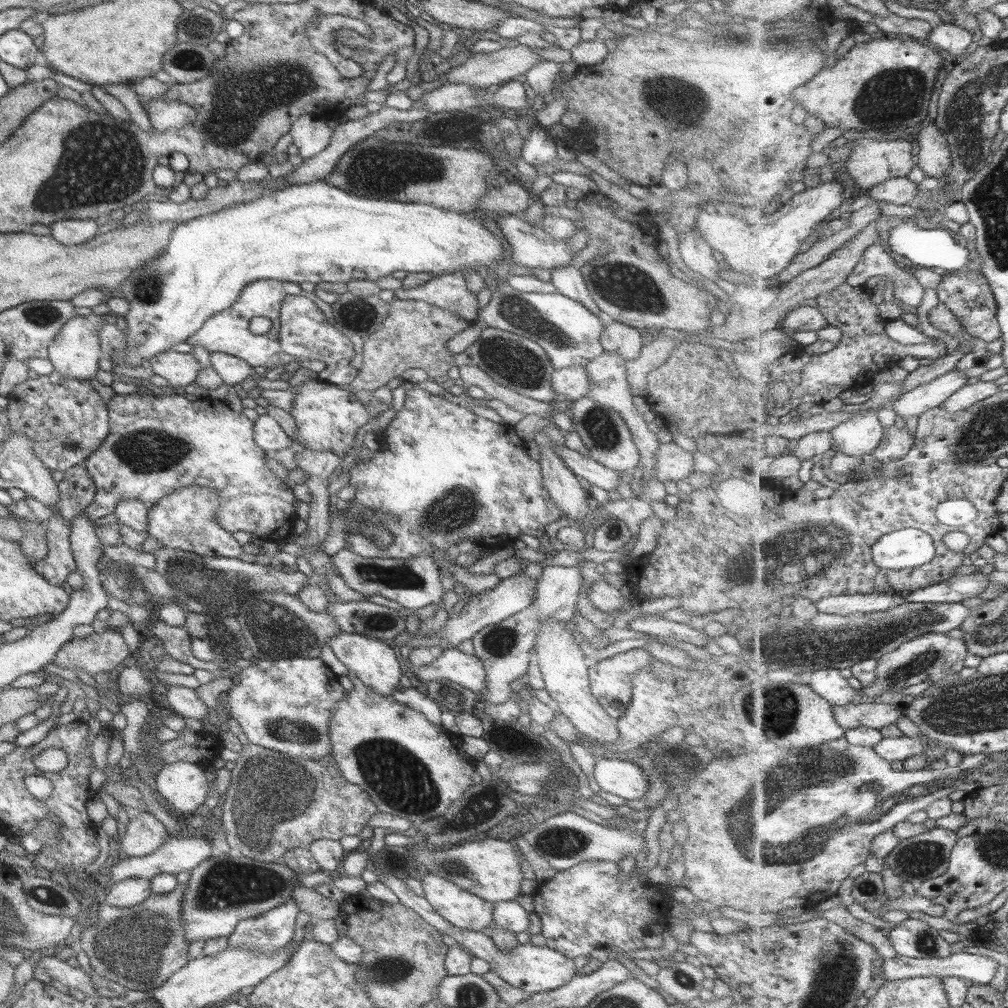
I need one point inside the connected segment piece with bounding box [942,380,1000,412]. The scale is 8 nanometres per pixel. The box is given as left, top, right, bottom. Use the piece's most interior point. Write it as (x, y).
(968, 395)

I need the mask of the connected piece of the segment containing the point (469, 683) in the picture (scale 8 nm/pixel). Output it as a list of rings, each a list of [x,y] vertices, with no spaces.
[[[446,648],[429,664],[411,671],[422,683],[443,679],[475,694],[484,688],[482,662],[476,656],[461,653],[458,649]]]

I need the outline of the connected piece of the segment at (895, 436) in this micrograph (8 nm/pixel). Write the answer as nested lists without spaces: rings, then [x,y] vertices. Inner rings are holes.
[[[893,424],[884,429],[882,443],[872,452],[872,456],[878,464],[901,460],[909,454],[915,441],[916,437],[911,436],[911,432],[906,427],[899,429]]]

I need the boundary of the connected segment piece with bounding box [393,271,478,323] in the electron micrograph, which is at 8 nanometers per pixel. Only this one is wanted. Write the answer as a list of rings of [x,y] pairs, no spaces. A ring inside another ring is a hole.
[[[459,271],[435,275],[417,287],[400,287],[395,289],[393,294],[395,299],[420,300],[435,308],[446,310],[465,322],[472,323],[477,319],[476,295],[467,290],[464,276]]]

